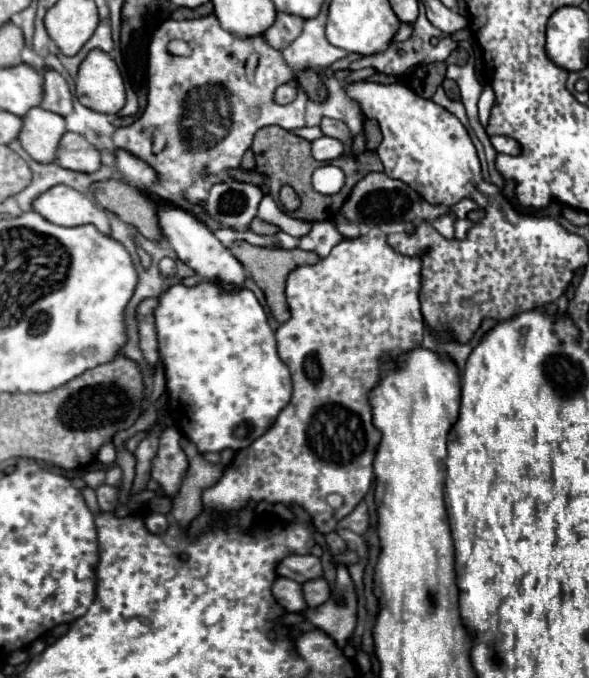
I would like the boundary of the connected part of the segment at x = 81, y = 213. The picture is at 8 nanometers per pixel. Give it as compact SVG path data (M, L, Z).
M53 186L33 200L33 210L45 220L59 226L81 226L95 224L103 234L109 234L107 212L101 210L89 196L69 188Z

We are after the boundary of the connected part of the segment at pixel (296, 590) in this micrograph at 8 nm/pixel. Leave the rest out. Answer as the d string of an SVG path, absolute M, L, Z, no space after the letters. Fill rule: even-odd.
M277 578L273 584L275 600L289 612L305 612L307 602L303 598L303 586L289 578Z

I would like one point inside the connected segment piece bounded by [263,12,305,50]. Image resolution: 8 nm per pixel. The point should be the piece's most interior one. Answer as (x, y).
(286, 28)

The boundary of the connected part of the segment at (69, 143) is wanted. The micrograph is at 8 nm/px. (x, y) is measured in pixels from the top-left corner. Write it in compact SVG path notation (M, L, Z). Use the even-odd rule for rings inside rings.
M67 132L59 144L57 164L75 172L95 172L101 168L101 154L85 136Z

